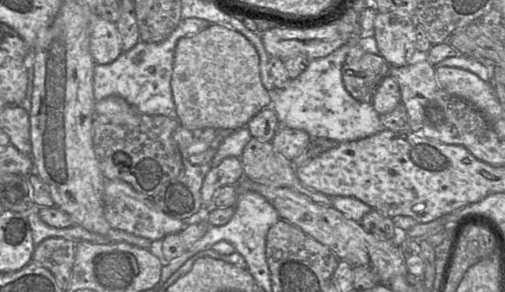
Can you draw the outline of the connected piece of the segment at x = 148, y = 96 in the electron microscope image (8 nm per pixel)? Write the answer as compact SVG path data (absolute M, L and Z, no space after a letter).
M200 18L182 19L174 31L161 42L139 41L113 62L96 64L93 76L95 100L99 101L109 96L120 96L140 114L164 115L171 119L177 119L171 88L176 44L179 39L197 34L210 24L210 22Z

